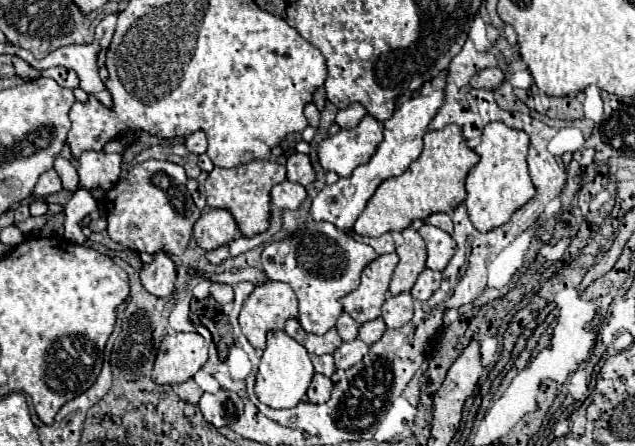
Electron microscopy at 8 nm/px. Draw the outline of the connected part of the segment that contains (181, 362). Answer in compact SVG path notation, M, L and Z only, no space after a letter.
M167 334L153 366L155 384L181 384L207 362L207 344L201 334Z

